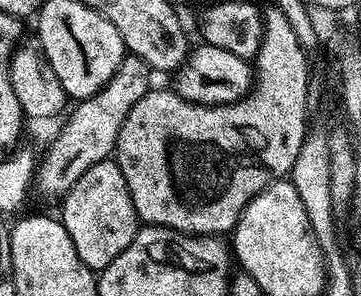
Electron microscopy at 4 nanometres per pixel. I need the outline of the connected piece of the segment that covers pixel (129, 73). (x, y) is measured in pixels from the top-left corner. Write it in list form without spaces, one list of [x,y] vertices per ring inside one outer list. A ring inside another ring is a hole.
[[[127,55],[112,74],[110,81],[100,91],[86,100],[77,101],[72,111],[65,117],[66,125],[58,132],[58,137],[50,144],[50,149],[36,164],[36,186],[42,196],[65,197],[70,187],[96,162],[107,159],[115,151],[120,134],[120,126],[124,126],[124,118],[128,118],[128,110],[140,102],[148,91],[146,85],[148,69],[146,63],[138,56]]]

